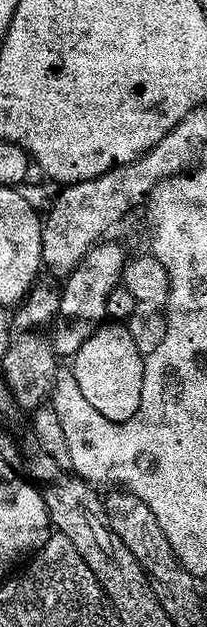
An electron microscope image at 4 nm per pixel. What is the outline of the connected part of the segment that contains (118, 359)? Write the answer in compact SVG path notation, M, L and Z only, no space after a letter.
M120 324L117 330L98 328L88 337L86 344L70 359L70 369L78 388L93 408L111 422L125 422L138 412L142 400L142 376L145 355L138 352L134 336L130 336L127 325Z

